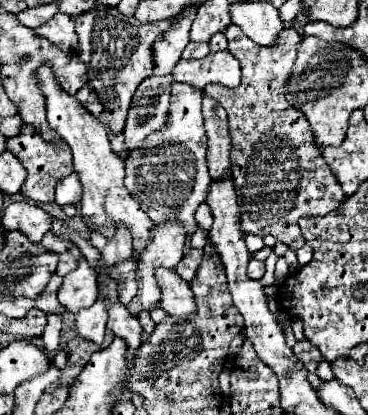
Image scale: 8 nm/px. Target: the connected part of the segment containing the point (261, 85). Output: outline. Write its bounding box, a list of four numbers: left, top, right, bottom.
[204,25,346,249]

